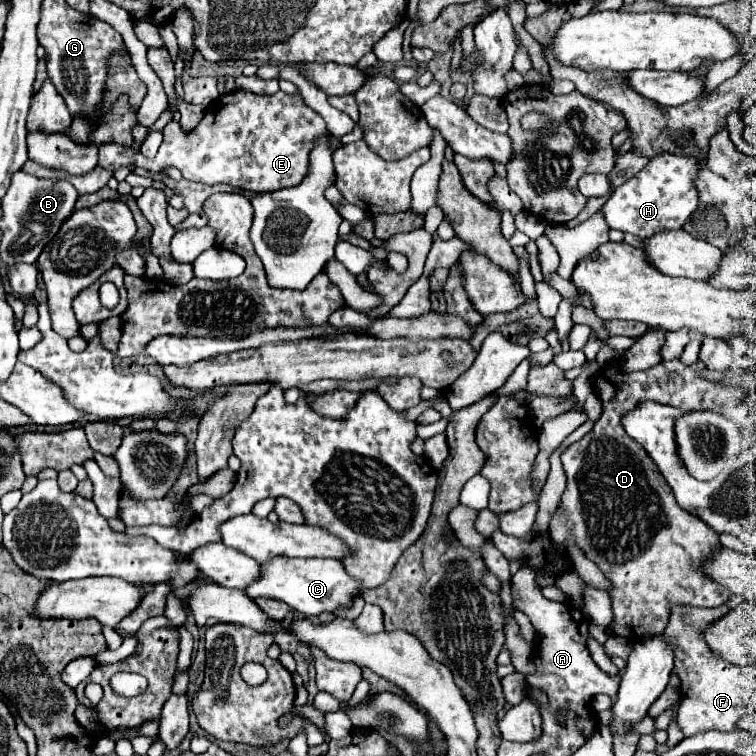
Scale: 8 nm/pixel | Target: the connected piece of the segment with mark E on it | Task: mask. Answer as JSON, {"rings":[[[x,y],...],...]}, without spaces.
{"rings":[[[232,91],[208,107],[204,119],[190,135],[182,133],[178,119],[170,121],[164,129],[158,155],[154,159],[142,157],[140,167],[158,173],[164,165],[172,165],[190,181],[228,183],[260,193],[278,191],[303,180],[308,172],[310,151],[324,133],[328,133],[324,119],[312,111],[300,95],[284,95],[278,91],[266,97]]]}

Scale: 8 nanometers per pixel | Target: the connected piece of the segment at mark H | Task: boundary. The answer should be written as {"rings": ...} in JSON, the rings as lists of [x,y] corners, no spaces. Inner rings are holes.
{"rings":[[[656,155],[638,175],[620,185],[606,201],[602,207],[606,223],[610,229],[634,233],[640,239],[648,239],[660,231],[680,229],[698,207],[698,191],[694,189],[698,169],[700,161],[694,157]]]}

